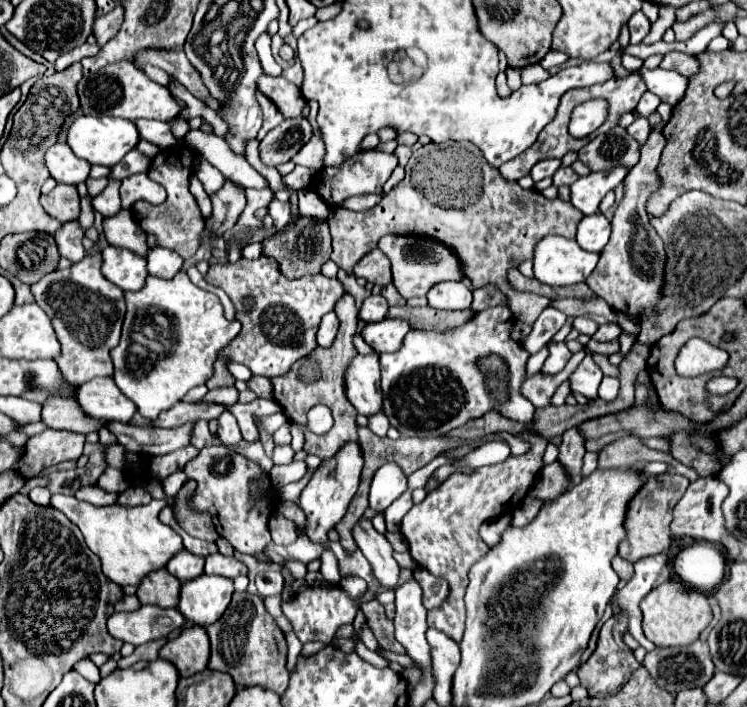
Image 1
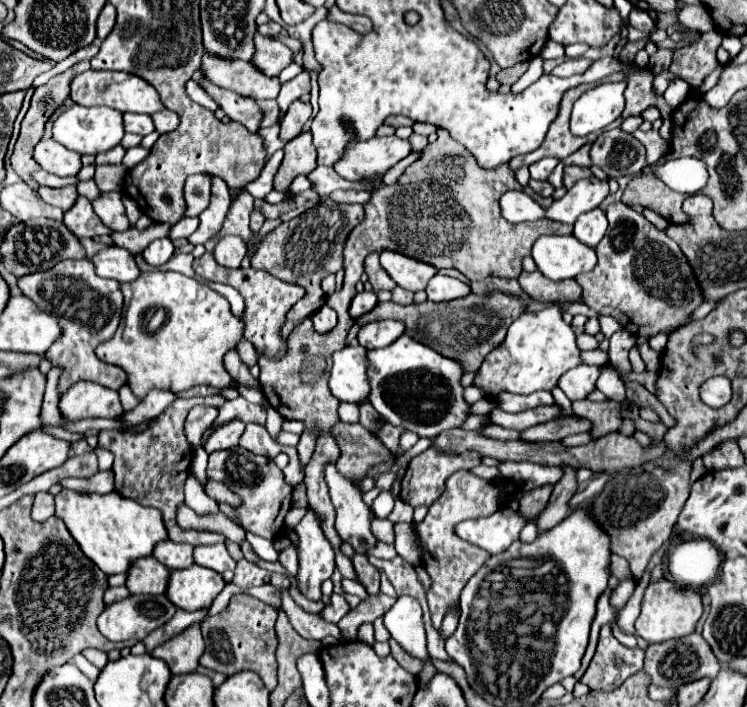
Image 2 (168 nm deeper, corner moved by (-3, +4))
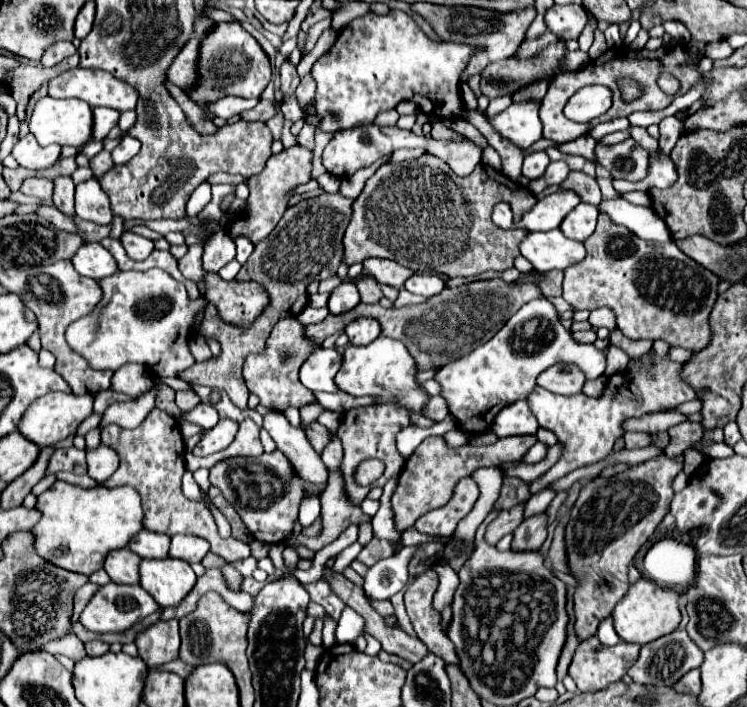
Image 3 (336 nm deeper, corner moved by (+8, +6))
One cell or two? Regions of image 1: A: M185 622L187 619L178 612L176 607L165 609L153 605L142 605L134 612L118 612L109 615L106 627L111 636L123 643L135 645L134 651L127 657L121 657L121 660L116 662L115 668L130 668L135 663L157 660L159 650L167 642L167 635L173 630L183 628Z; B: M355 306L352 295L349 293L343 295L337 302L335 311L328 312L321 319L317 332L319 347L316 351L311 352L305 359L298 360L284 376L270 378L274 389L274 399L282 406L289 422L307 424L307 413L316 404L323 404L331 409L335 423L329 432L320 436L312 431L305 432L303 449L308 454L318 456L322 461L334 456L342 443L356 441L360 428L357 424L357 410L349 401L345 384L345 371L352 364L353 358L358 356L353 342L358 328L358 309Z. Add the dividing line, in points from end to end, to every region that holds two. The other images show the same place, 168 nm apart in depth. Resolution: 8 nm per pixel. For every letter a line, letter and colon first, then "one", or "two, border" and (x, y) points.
A: two, border (165, 638), (153, 639), (135, 647)
B: two, border (335, 311), (339, 324), (334, 341), (329, 347), (319, 347)

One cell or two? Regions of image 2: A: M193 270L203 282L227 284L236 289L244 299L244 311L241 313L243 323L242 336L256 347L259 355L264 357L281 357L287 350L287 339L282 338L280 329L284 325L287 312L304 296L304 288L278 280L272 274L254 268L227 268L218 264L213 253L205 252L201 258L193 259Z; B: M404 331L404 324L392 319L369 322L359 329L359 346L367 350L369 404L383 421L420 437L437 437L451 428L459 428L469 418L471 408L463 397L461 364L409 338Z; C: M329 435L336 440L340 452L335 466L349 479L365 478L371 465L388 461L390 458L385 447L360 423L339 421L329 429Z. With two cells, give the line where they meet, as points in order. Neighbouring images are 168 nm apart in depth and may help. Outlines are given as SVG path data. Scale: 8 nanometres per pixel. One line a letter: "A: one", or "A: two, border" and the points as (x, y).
A: one
B: two, border (403, 335), (401, 334), (384, 347), (367, 351)
C: one

